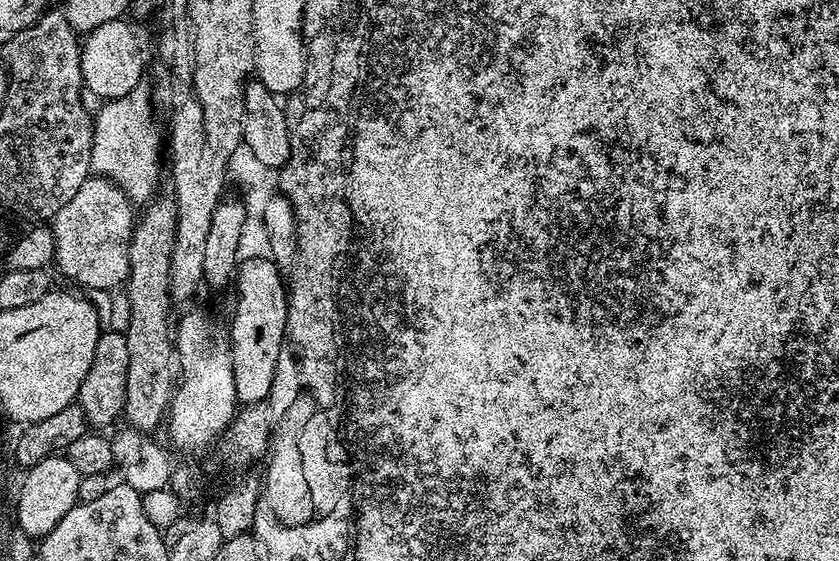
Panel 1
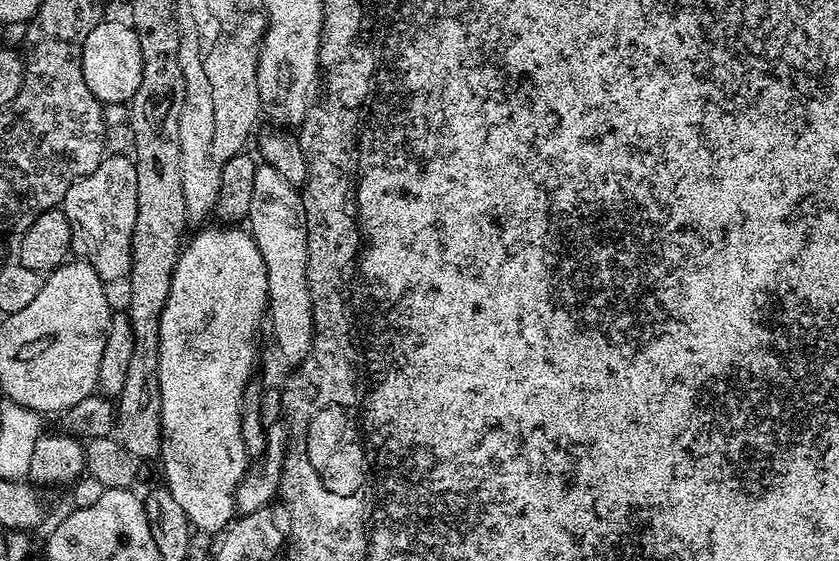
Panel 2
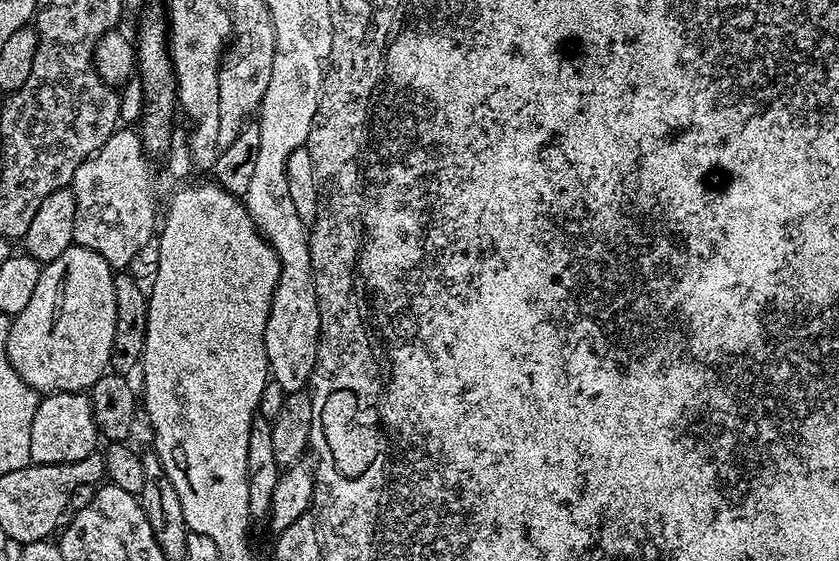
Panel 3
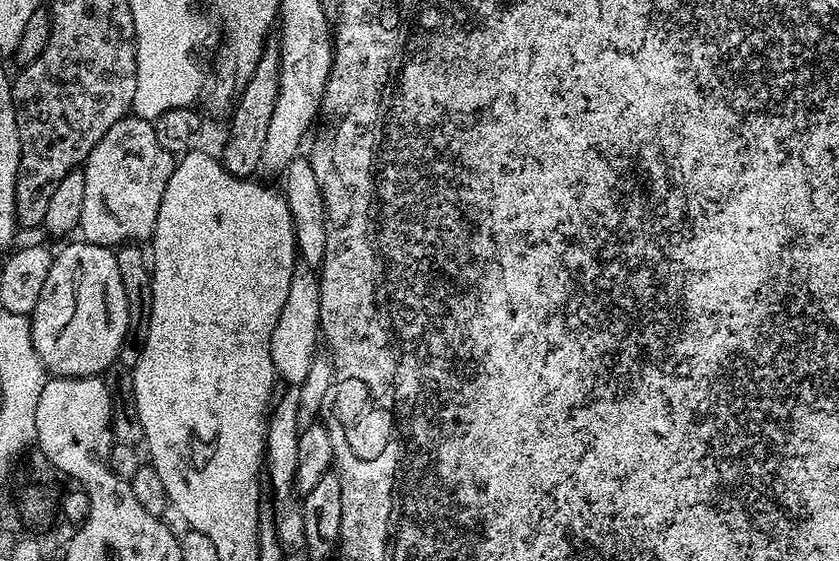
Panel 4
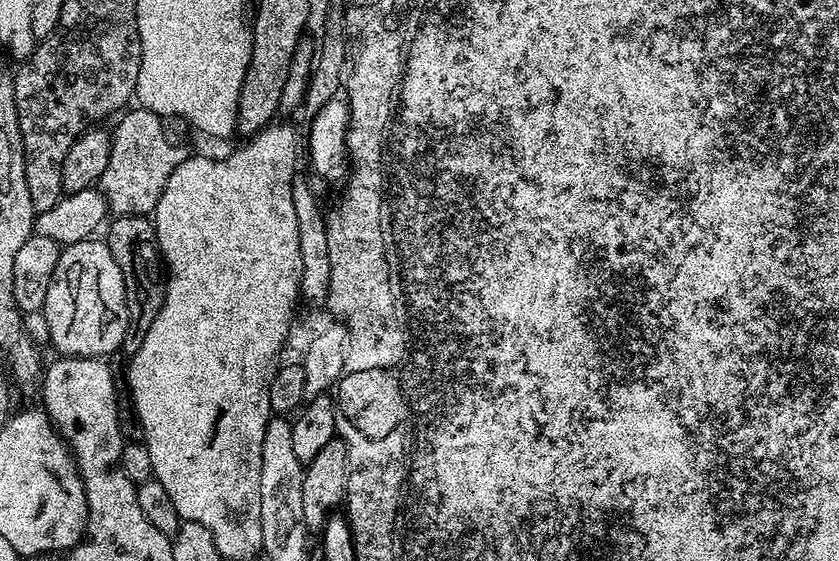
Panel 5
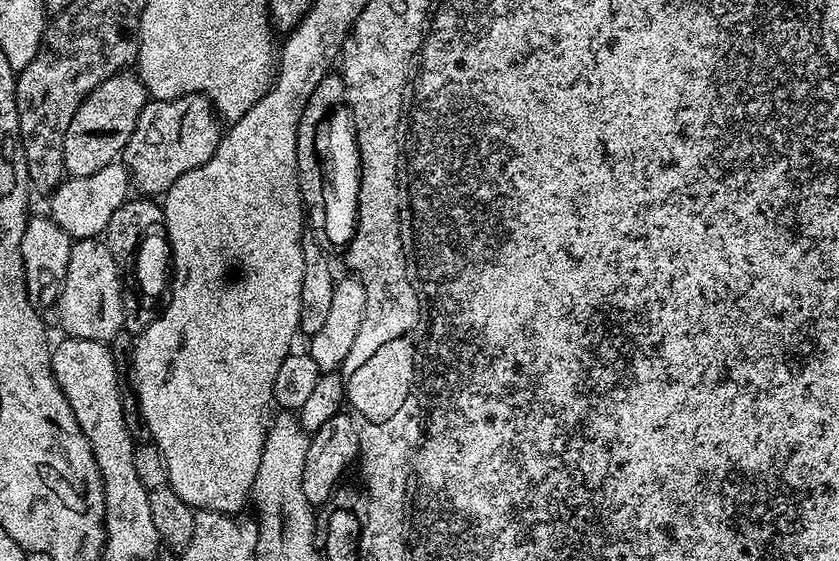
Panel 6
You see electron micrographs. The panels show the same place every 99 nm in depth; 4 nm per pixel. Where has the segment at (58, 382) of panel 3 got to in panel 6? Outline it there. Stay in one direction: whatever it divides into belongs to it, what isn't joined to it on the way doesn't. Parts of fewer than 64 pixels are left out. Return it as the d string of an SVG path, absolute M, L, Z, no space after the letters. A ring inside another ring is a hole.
M77 239L70 250L70 266L66 266L66 278L60 291L60 299L54 307L60 315L59 327L64 327L69 337L78 340L111 341L111 336L121 335L124 327L124 294L120 278L120 266L114 262L107 243L103 239Z

